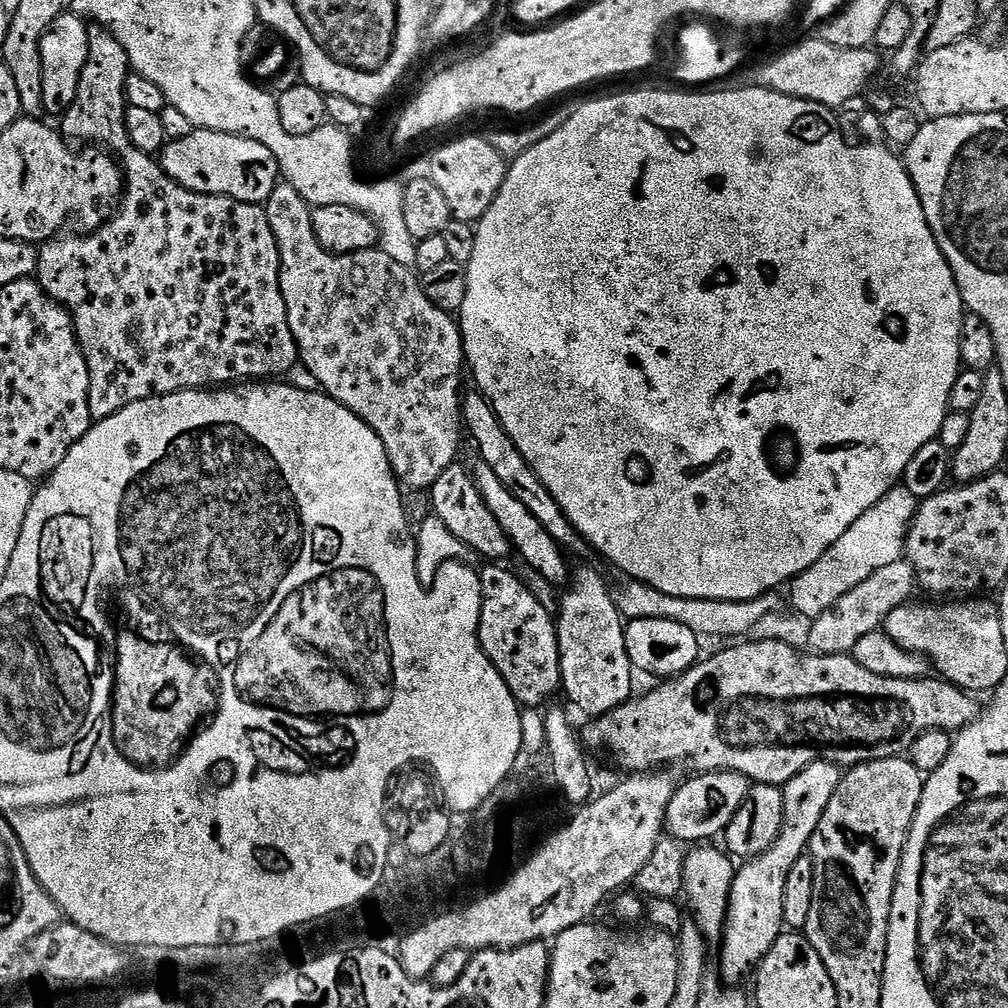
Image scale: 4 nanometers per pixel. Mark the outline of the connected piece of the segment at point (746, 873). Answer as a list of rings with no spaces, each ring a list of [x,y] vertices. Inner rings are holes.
[[[820,761],[811,763],[806,770],[800,771],[782,786],[782,830],[768,850],[753,860],[745,861],[737,869],[734,886],[731,888],[724,938],[718,945],[721,972],[719,975],[725,981],[736,982],[732,980],[740,980],[743,976],[751,977],[760,959],[768,953],[770,946],[774,946],[774,942],[785,929],[782,913],[787,875],[798,858],[805,855],[814,830],[817,829],[818,822],[821,821],[842,776],[839,765]]]

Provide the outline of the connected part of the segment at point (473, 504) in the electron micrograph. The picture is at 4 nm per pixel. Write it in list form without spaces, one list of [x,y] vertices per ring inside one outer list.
[[[460,462],[453,463],[432,485],[431,511],[442,522],[446,522],[446,527],[450,530],[450,534],[454,534],[454,538],[462,541],[475,555],[477,552],[478,555],[485,556],[488,559],[485,561],[488,562],[504,562],[508,555],[510,557],[513,555],[513,546],[502,526],[498,526],[498,518],[490,514],[490,506],[486,506],[471,471],[460,464]]]

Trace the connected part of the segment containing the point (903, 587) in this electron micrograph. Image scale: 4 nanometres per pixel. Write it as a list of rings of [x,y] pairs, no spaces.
[[[902,558],[898,562],[882,566],[861,585],[850,590],[849,594],[843,595],[833,608],[813,619],[808,632],[809,649],[817,655],[851,653],[860,638],[877,631],[894,609],[913,597],[911,594],[916,590],[916,583],[916,574],[907,559]]]

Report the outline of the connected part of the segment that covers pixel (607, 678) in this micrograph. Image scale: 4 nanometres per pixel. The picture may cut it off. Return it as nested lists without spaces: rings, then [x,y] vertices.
[[[592,568],[575,569],[574,583],[567,589],[568,593],[560,600],[560,616],[558,612],[558,619],[556,620],[556,637],[560,643],[560,682],[562,685],[563,695],[568,695],[568,700],[580,712],[585,712],[588,718],[599,718],[608,712],[612,712],[618,706],[628,703],[633,699],[634,691],[632,692],[632,676],[634,676],[634,669],[630,658],[627,656],[626,638],[624,637],[625,621],[617,608],[617,601],[612,596],[608,597],[608,588],[604,585],[604,580]]]

